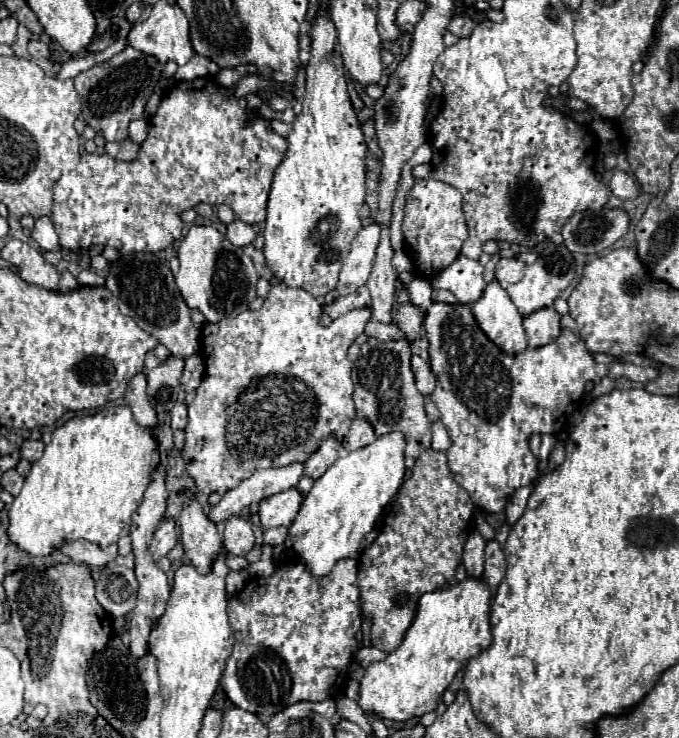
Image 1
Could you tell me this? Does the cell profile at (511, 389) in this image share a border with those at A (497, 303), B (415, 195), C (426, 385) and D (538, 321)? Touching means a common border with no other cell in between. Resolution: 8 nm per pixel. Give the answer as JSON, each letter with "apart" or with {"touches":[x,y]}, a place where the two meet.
{"A":{"touches":[490,338]},"B":{"touches":[422,277]},"C":{"touches":[434,375]},"D":{"touches":[547,343]}}

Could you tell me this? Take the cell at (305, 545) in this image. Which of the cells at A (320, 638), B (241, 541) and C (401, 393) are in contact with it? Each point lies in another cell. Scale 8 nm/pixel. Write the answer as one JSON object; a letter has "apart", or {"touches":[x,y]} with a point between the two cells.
{"A":{"touches":[326,574]},"B":"apart","C":{"touches":[403,436]}}

